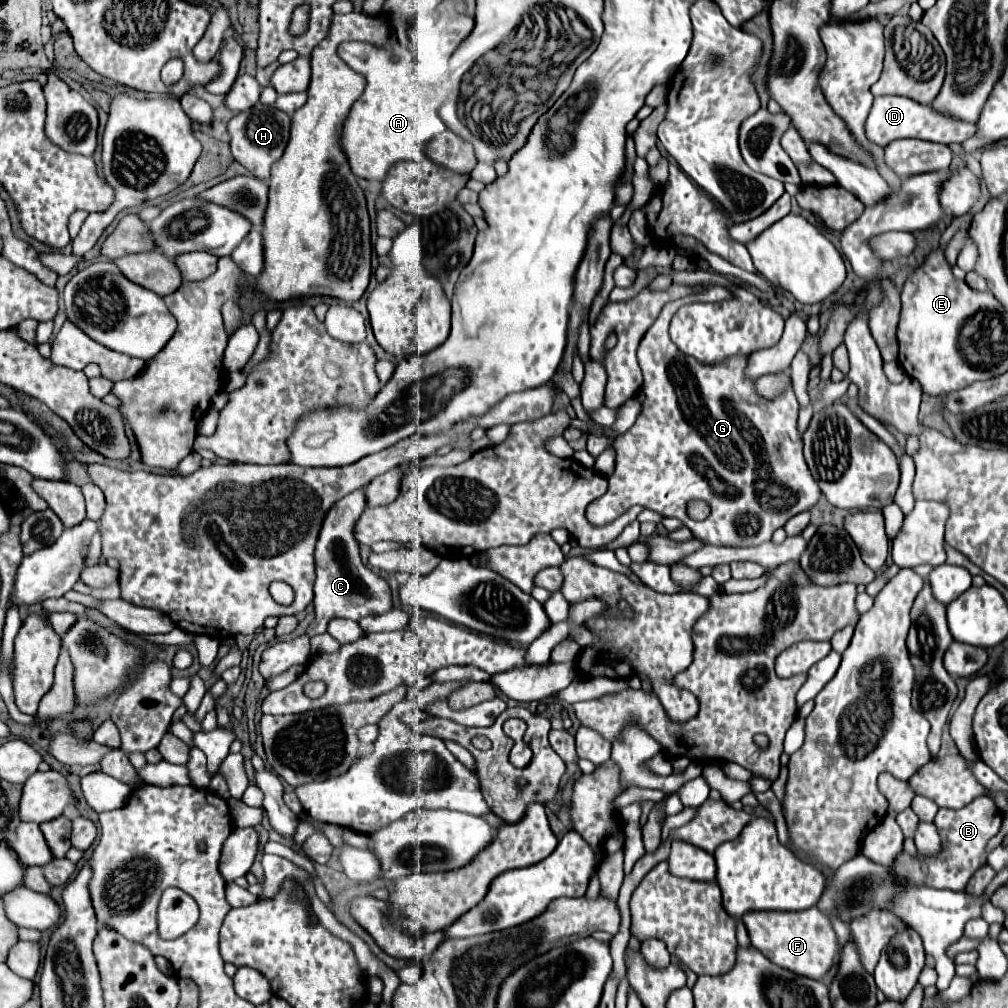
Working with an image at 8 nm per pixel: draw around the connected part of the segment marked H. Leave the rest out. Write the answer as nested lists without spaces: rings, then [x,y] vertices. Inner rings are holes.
[[[254,104],[252,108],[236,114],[228,122],[228,134],[230,134],[230,146],[232,156],[238,160],[252,176],[268,180],[270,178],[270,166],[284,154],[284,148],[288,144],[288,132],[290,132],[290,116],[286,112],[280,112],[274,106],[266,104]]]

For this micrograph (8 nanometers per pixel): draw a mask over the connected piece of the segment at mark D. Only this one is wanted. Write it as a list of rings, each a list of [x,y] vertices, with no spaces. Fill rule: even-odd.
[[[906,96],[874,98],[874,106],[866,120],[866,136],[878,146],[886,146],[898,138],[920,138],[928,142],[942,142],[942,144],[958,142],[960,144],[968,140],[974,132],[976,132],[974,124],[966,120],[952,120],[950,116],[946,116],[946,112],[938,112],[936,108],[928,104],[918,104],[916,100],[910,100]]]

